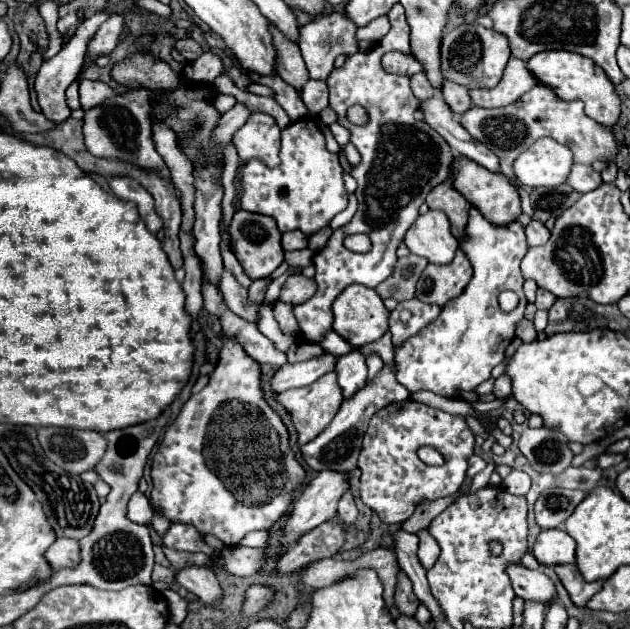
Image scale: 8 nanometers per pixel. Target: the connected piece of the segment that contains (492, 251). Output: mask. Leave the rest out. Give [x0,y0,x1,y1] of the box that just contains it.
[393,208,529,398]

